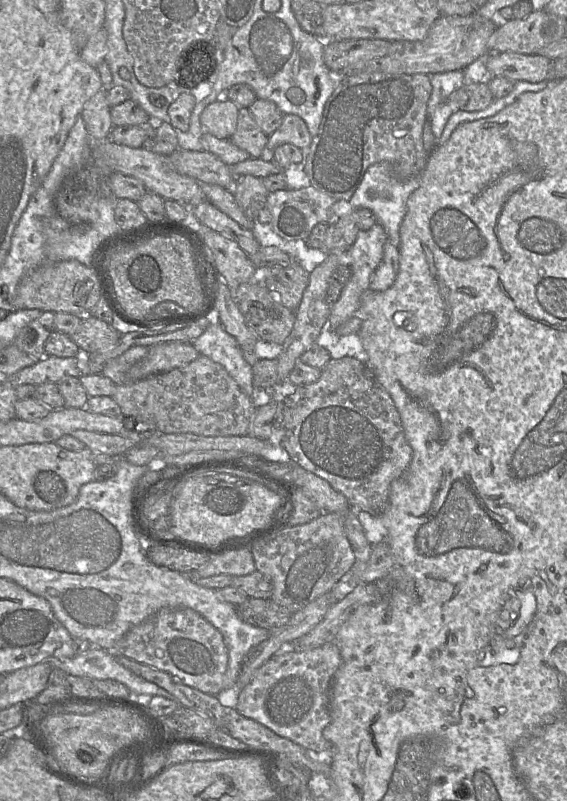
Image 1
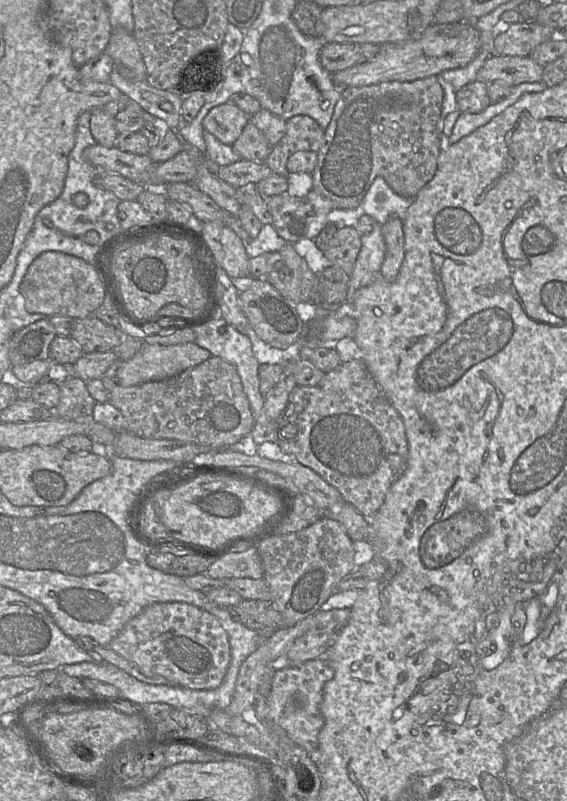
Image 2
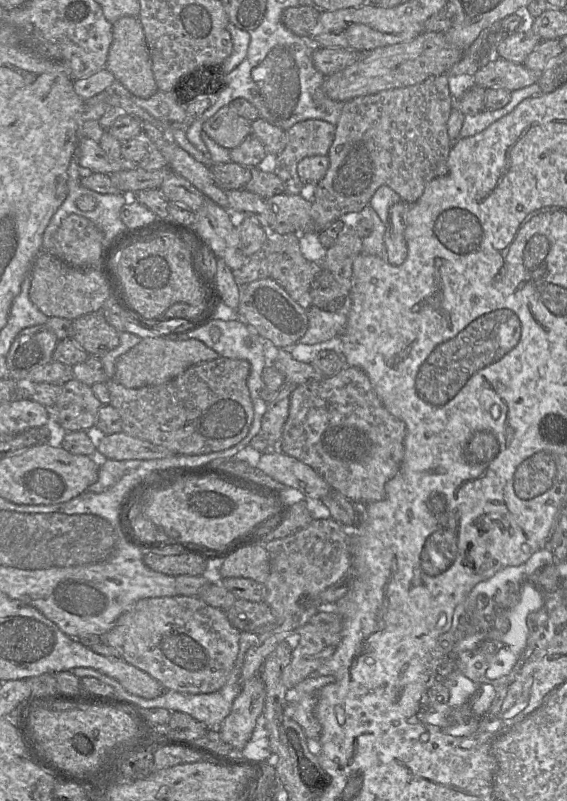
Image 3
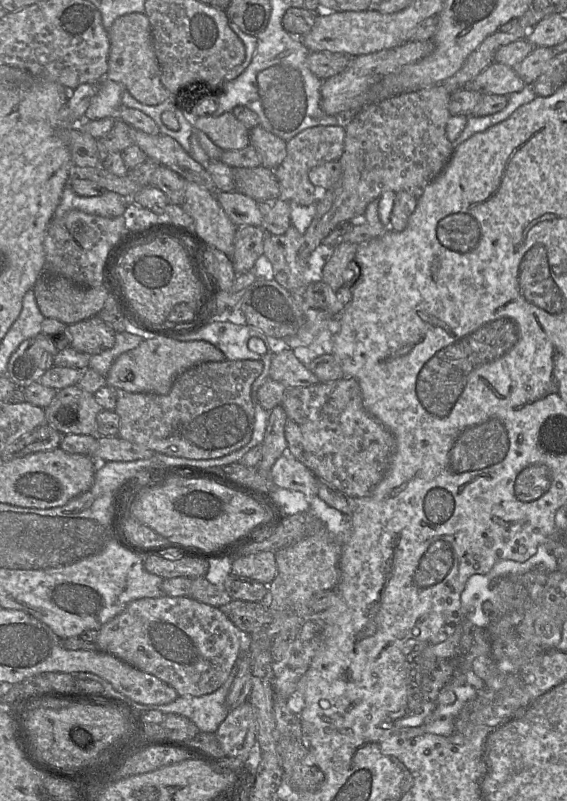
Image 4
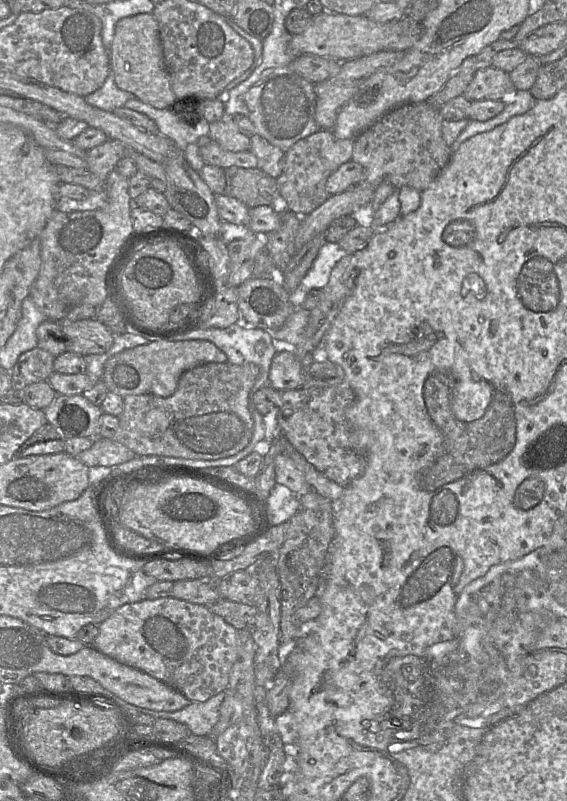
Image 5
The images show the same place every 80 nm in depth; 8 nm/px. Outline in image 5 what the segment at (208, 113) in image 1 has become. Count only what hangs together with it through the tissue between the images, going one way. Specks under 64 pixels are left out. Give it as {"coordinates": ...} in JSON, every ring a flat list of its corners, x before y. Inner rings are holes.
{"coordinates":[[224,115,220,121,205,124,205,133,224,150,230,152,250,150,250,137,239,130,233,117]]}

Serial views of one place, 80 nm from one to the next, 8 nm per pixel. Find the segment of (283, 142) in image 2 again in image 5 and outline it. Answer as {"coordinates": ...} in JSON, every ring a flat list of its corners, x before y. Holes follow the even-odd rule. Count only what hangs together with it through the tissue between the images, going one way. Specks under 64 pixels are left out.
{"coordinates":[[320,129,292,145,285,153,283,171,276,179,282,208,303,217,320,207,330,197,326,190,327,179,342,164,351,161,353,147,354,139,338,139,332,130,325,129]]}

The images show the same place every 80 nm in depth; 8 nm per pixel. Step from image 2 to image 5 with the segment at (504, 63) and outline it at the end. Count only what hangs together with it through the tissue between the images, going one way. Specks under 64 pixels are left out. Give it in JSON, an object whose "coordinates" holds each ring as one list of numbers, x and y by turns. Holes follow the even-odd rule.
{"coordinates":[[489,66,476,72,462,95,470,101,501,100,515,91,509,73]]}

